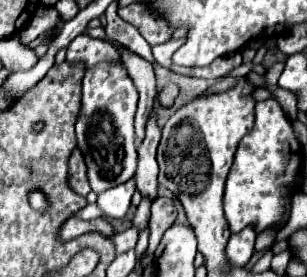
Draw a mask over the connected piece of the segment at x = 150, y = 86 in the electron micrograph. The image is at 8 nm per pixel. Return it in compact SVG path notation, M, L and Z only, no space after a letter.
M132 51L122 53L122 61L128 67L128 73L132 81L138 87L140 99L138 99L138 111L136 111L136 141L142 143L144 139L144 123L148 121L148 115L152 113L154 107L154 97L156 97L156 79L154 79L154 69L148 61L138 57Z

